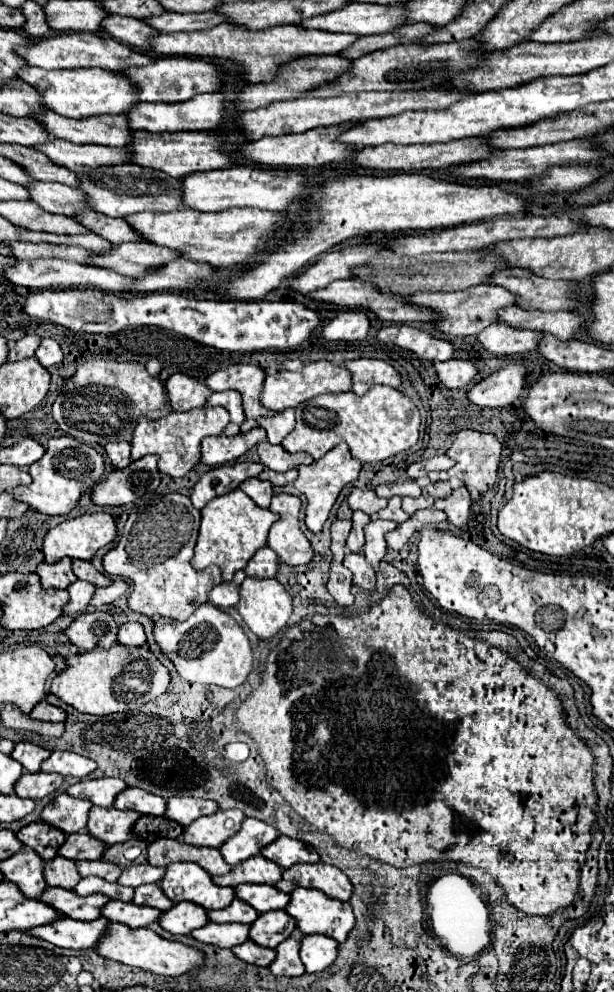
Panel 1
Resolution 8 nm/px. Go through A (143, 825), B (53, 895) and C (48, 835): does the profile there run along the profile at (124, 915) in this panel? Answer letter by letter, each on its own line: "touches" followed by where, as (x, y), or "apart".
A: apart
B: touches (103, 907)
C: apart

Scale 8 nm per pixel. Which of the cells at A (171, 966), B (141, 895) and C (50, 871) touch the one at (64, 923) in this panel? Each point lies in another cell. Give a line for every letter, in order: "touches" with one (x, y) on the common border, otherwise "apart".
A: touches (101, 935)
B: apart
C: apart

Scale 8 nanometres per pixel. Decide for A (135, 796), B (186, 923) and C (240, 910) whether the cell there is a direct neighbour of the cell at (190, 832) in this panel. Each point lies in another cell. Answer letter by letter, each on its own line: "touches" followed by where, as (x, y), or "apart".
A: apart
B: apart
C: apart

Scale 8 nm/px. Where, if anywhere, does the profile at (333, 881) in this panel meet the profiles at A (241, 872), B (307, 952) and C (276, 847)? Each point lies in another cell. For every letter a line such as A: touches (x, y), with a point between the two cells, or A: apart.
A: touches (280, 877)
B: apart
C: touches (301, 863)

